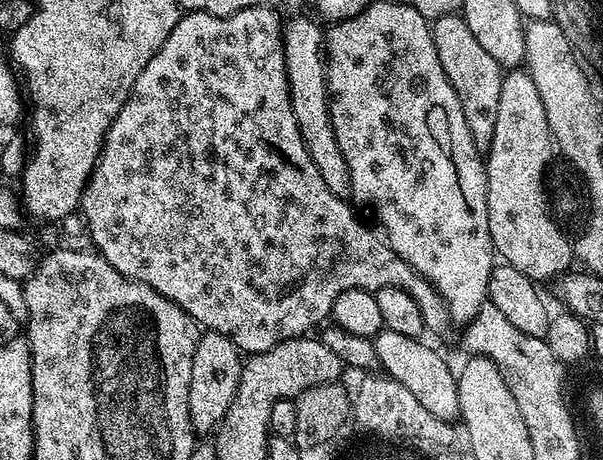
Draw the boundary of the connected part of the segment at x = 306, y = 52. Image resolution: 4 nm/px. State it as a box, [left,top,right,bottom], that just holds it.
[283,17,352,199]

